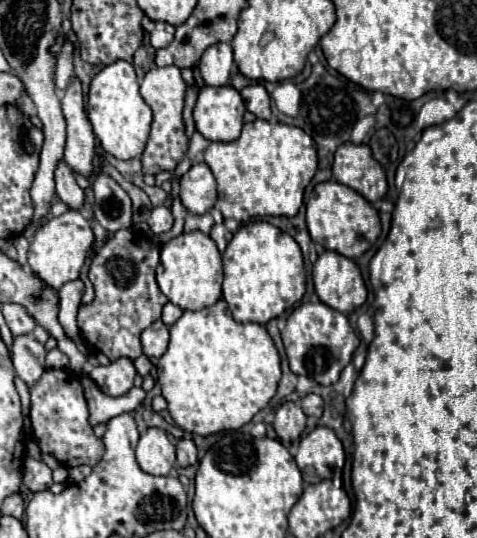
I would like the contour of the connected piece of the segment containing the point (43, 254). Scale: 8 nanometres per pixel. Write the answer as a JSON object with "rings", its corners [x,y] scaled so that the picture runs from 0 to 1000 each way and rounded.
{"rings":[[[136,392],[128,403],[103,407],[86,418],[61,459],[61,496],[65,504],[107,537],[128,537],[140,522],[157,522],[178,485],[178,467],[195,455],[195,429],[187,411],[157,392]]]}

